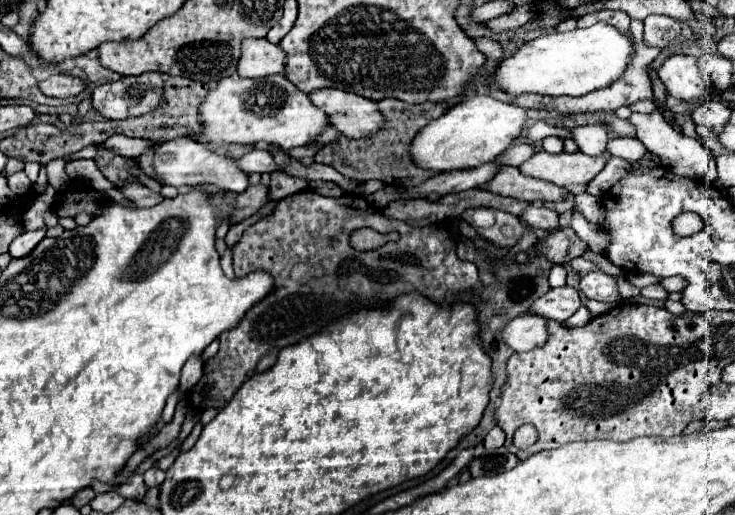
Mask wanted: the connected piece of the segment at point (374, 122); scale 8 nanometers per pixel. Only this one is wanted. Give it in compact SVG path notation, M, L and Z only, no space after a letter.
M332 88L310 92L308 98L312 100L312 104L318 104L320 110L328 116L330 126L340 130L348 138L372 136L384 124L384 116L378 112L376 102L368 98Z

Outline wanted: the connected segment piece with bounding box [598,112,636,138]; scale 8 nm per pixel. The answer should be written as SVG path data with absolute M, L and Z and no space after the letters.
M604 112L604 114L598 114L602 122L606 122L618 136L628 136L628 138L634 138L636 136L636 128L630 120L622 120L622 118L616 118L612 112Z

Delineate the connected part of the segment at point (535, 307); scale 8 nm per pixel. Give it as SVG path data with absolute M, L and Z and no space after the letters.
M560 286L560 288L550 288L550 292L540 296L532 304L530 312L536 312L548 320L566 322L580 306L582 306L582 302L580 302L576 288Z

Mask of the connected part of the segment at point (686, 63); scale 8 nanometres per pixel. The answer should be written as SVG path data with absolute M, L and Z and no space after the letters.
M674 54L662 62L658 76L668 94L680 100L692 100L706 94L706 84L698 70L698 60L686 54Z

